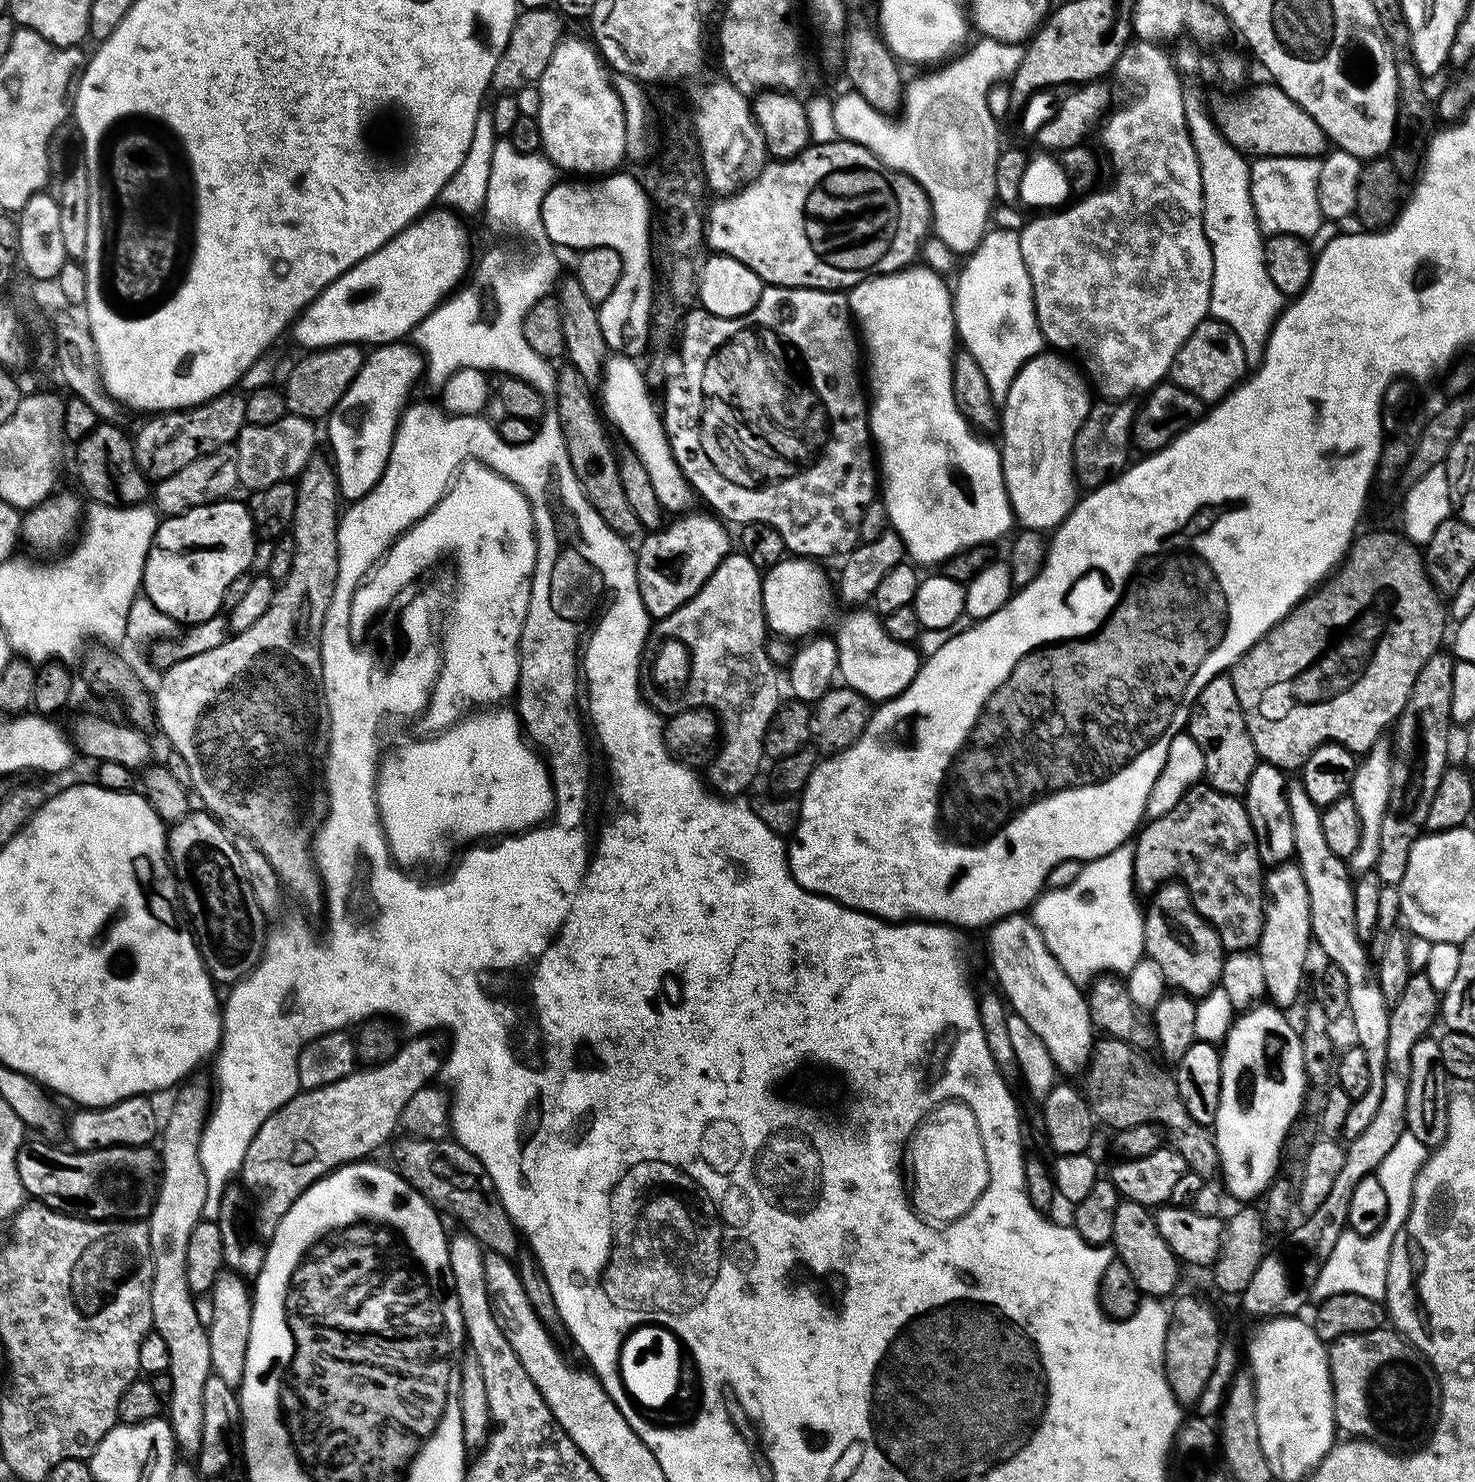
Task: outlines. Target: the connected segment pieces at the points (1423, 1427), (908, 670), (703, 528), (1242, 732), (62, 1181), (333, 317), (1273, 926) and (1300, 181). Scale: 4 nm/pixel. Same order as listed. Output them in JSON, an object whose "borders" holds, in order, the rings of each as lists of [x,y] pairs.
{"borders":[[[[1385,1326],[1366,1334],[1350,1334],[1331,1341],[1327,1350],[1332,1379],[1332,1409],[1336,1427],[1341,1433],[1385,1446],[1404,1444],[1407,1440],[1416,1446],[1435,1428],[1440,1417],[1440,1378],[1428,1357],[1408,1343],[1399,1332]]],[[[852,610],[852,613],[841,622],[834,633],[834,641],[837,646],[837,658],[839,660],[838,676],[847,687],[858,690],[869,702],[883,702],[893,700],[918,674],[922,663],[922,656],[911,643],[896,641],[884,628],[884,621],[875,611],[860,612],[864,610]]],[[[696,512],[693,516],[674,521],[670,526],[668,524],[657,531],[649,531],[640,549],[635,549],[638,590],[649,617],[665,620],[674,614],[674,610],[690,602],[690,598],[702,590],[710,574],[714,574],[714,570],[718,570],[718,566],[730,554],[733,545],[727,530],[723,528],[725,525],[715,515],[707,515]]],[[[1221,674],[1206,682],[1199,701],[1188,716],[1186,731],[1194,742],[1198,742],[1204,755],[1204,780],[1208,787],[1231,796],[1244,793],[1250,774],[1254,774],[1256,769],[1258,757],[1231,675]]],[[[32,1139],[21,1146],[16,1160],[18,1174],[25,1193],[35,1203],[50,1206],[55,1212],[82,1216],[85,1220],[127,1218],[143,1221],[151,1214],[160,1188],[160,1158],[155,1147],[64,1148]]],[[[452,210],[436,211],[425,212],[423,216],[407,224],[394,238],[390,238],[390,242],[374,250],[374,254],[362,258],[354,267],[342,273],[296,317],[290,328],[290,336],[304,350],[329,348],[335,344],[383,346],[403,341],[403,336],[407,337],[428,314],[461,287],[462,281],[470,272],[468,232],[460,225],[461,217]]],[[[1295,862],[1279,865],[1267,873],[1264,881],[1264,929],[1260,935],[1258,955],[1262,958],[1262,971],[1266,978],[1266,996],[1275,1007],[1288,1010],[1300,996],[1304,984],[1304,967],[1308,964],[1308,947],[1313,947],[1310,922],[1310,894],[1306,890],[1306,878],[1302,878],[1300,865]]],[[[1263,156],[1251,161],[1251,198],[1263,233],[1290,233],[1303,240],[1309,240],[1316,234],[1324,221],[1317,196],[1320,174],[1319,157]]]]}

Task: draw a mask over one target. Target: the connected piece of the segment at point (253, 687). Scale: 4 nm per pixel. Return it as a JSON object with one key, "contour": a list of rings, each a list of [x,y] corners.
{"contour":[[[313,458],[308,461],[304,471],[295,481],[296,501],[294,502],[294,522],[290,529],[292,541],[292,565],[288,571],[288,577],[273,591],[270,606],[266,606],[266,614],[254,622],[246,630],[229,635],[222,642],[222,646],[214,646],[214,650],[206,650],[202,654],[194,654],[174,666],[163,669],[160,685],[154,692],[154,720],[160,723],[164,736],[169,740],[171,751],[177,752],[186,760],[192,779],[191,791],[200,795],[200,800],[205,809],[211,812],[217,820],[225,825],[234,827],[240,831],[241,837],[247,838],[255,848],[262,850],[266,862],[276,871],[281,885],[300,904],[308,908],[321,907],[324,895],[324,886],[320,873],[316,870],[314,859],[314,837],[326,815],[324,808],[324,795],[326,789],[322,779],[324,757],[328,755],[328,703],[324,693],[324,675],[322,674],[322,653],[320,652],[320,639],[322,638],[322,626],[326,622],[326,614],[330,610],[330,602],[334,598],[334,586],[338,578],[338,534],[336,526],[338,513],[342,508],[340,486],[336,483],[336,469],[327,459]]]}

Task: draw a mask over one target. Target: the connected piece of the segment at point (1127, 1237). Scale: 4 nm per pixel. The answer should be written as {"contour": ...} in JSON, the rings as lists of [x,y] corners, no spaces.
{"contour":[[[1121,1199],[1118,1211],[1114,1214],[1114,1234],[1110,1244],[1114,1249],[1115,1259],[1125,1264],[1134,1280],[1134,1286],[1145,1297],[1171,1297],[1177,1291],[1175,1288],[1180,1284],[1182,1264],[1176,1259],[1174,1250],[1166,1246],[1166,1238],[1158,1234],[1153,1209],[1133,1200]]]}

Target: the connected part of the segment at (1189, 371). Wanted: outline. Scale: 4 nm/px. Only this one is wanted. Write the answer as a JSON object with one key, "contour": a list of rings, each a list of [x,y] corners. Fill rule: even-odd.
{"contour":[[[1209,318],[1203,320],[1193,330],[1190,338],[1178,350],[1176,361],[1172,363],[1171,383],[1190,390],[1200,400],[1219,402],[1241,383],[1246,376],[1246,365],[1242,342],[1234,330],[1220,320]]]}

